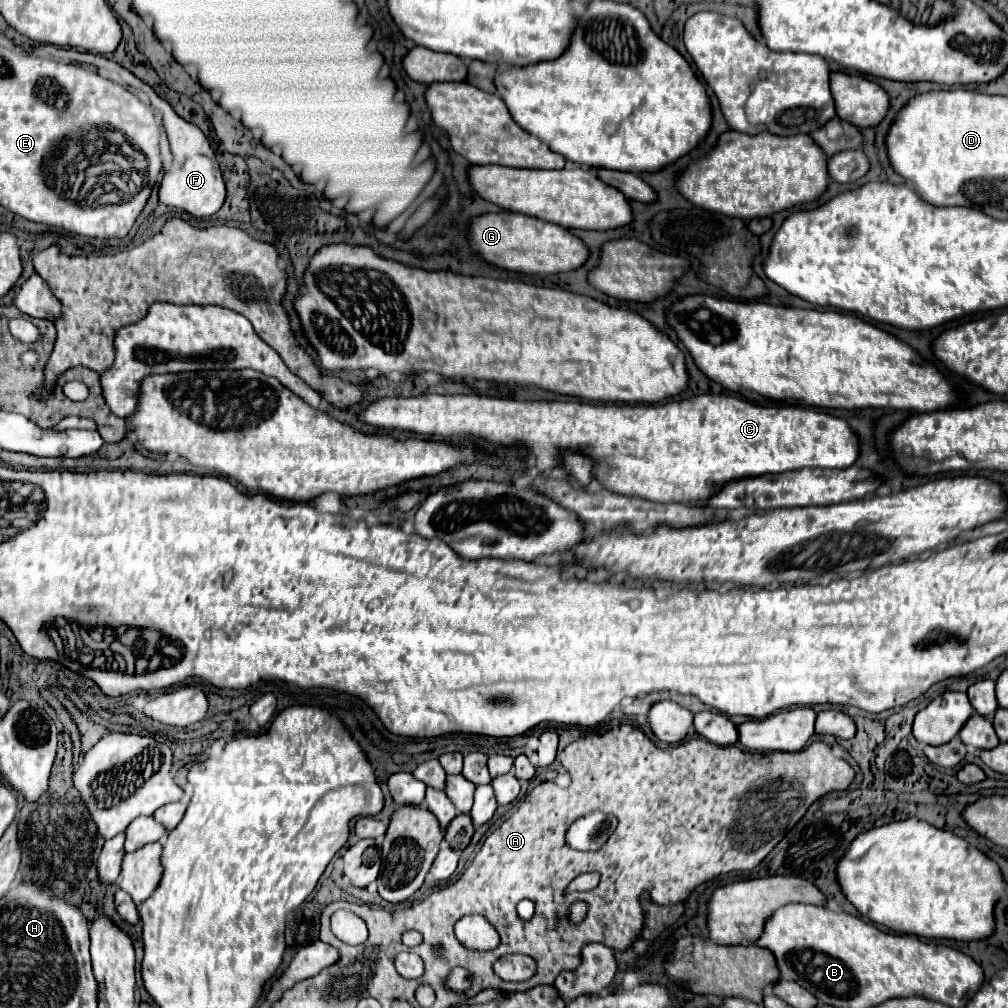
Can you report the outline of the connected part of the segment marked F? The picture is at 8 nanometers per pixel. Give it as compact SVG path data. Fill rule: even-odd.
M160 101L160 111L162 111L164 129L168 133L170 149L174 153L174 161L158 183L158 201L168 207L192 213L196 217L208 217L222 207L224 197L226 197L224 179L218 169L214 151L212 151L206 135L196 125L178 117L166 101Z

